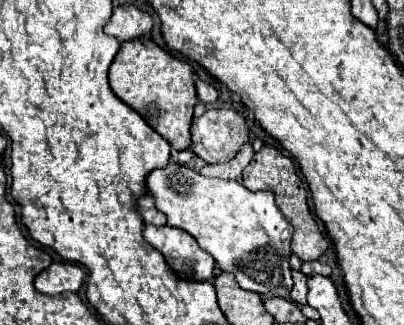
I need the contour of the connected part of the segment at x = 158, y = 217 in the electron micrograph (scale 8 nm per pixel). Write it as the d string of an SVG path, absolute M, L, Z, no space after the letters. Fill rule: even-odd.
M145 195L143 199L139 199L139 213L145 219L145 223L151 223L151 225L165 225L167 223L165 215L161 211L157 211L151 195Z

